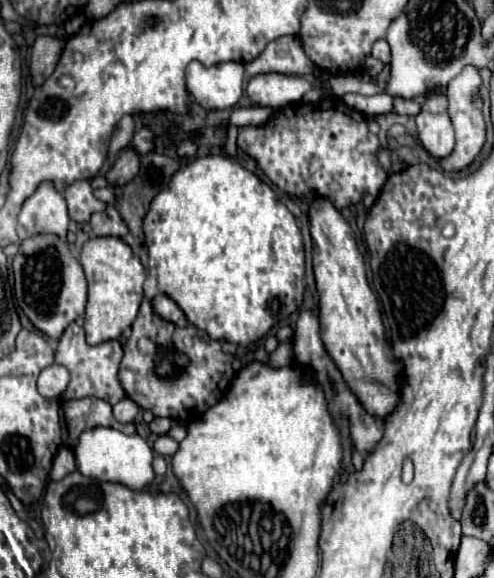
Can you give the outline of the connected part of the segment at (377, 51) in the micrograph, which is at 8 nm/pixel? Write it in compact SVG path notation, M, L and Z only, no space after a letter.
M378 40L374 46L372 46L372 56L382 60L382 62L390 62L390 46L386 40Z

